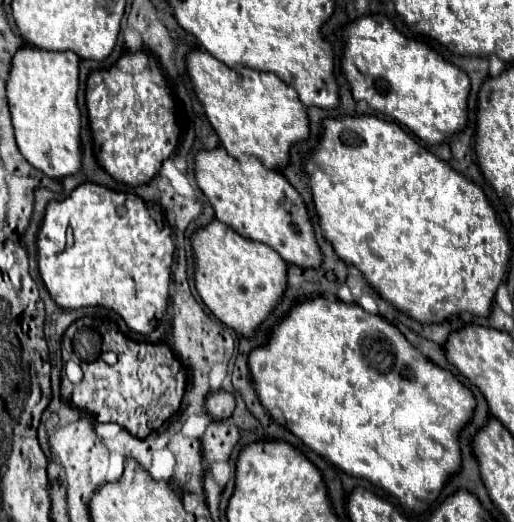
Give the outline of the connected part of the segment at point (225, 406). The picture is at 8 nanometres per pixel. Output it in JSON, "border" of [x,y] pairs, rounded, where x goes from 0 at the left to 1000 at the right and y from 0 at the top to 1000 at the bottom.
{"border":[[[422,747],[403,759],[403,789],[411,793],[414,805],[442,805],[449,801],[457,785],[457,762],[453,755],[438,747]]]}

